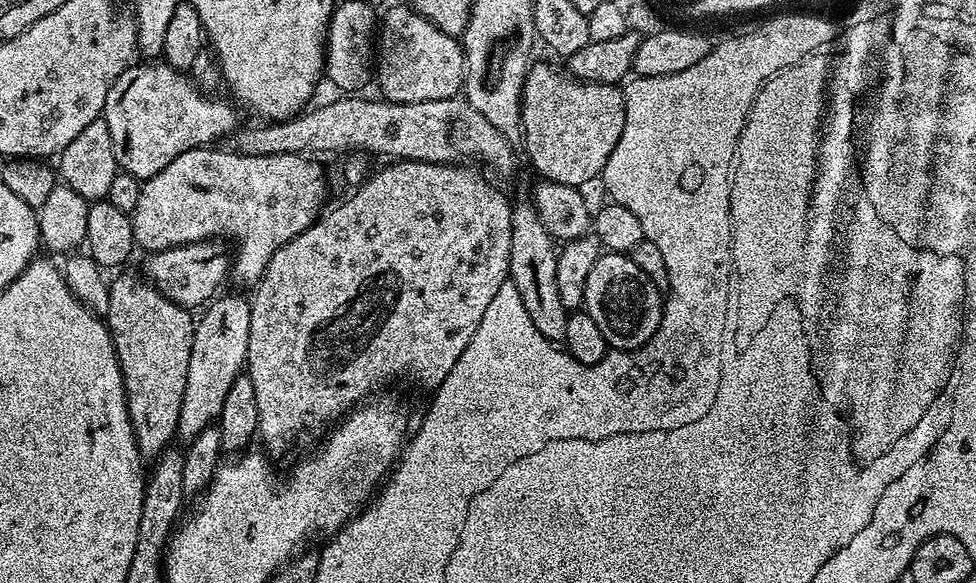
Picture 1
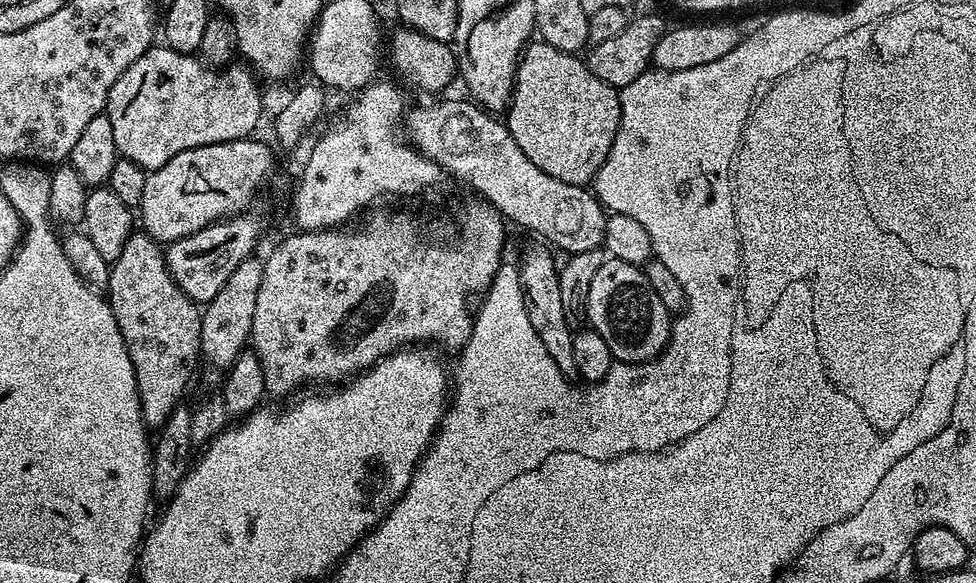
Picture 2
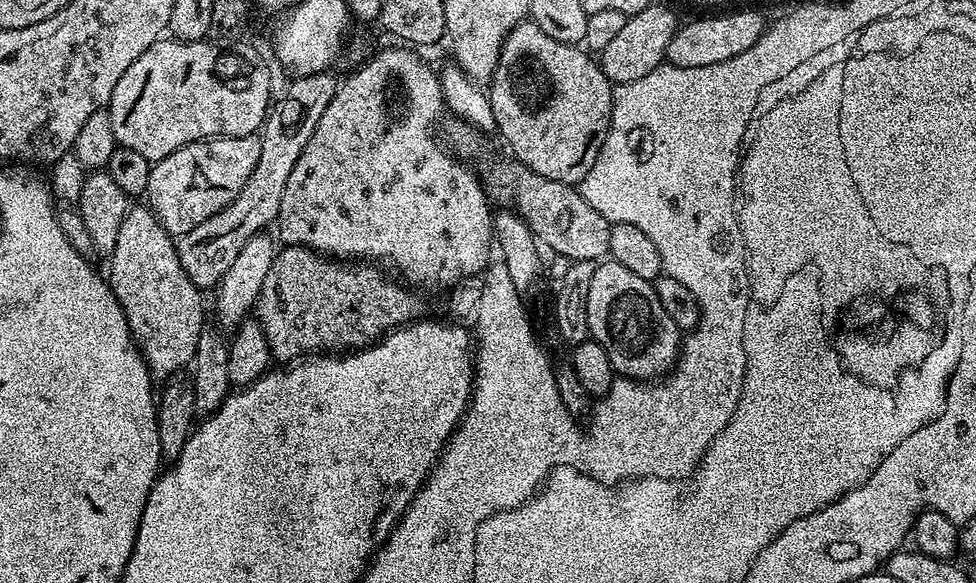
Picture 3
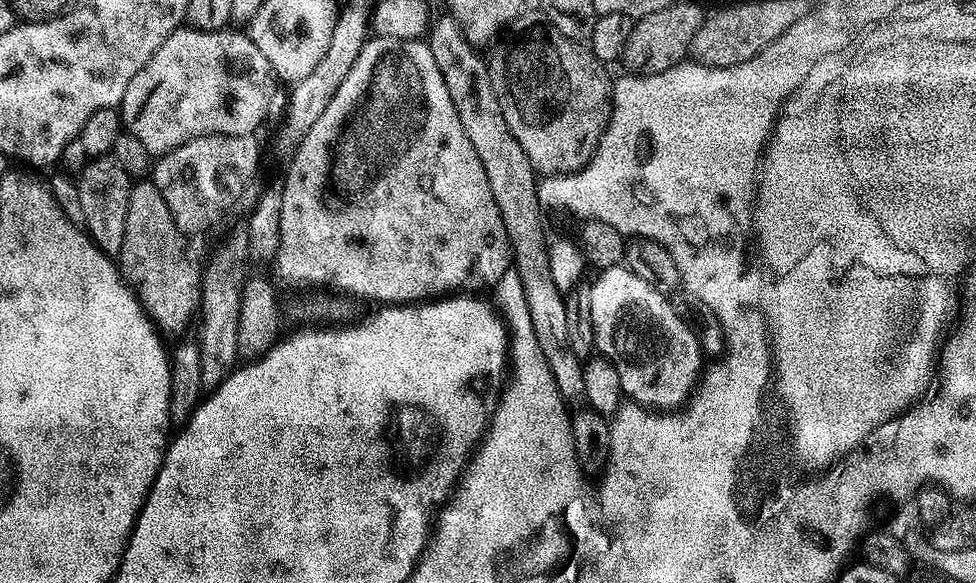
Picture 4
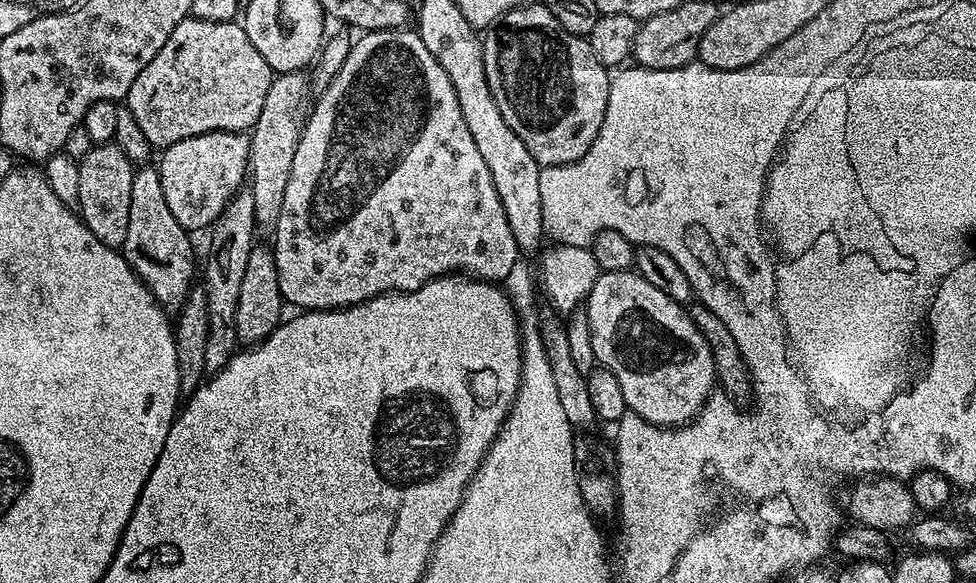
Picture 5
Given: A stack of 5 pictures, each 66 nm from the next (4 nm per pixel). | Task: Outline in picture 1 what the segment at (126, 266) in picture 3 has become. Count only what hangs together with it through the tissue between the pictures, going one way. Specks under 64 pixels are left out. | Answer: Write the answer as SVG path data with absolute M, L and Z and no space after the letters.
M140 274L120 276L116 281L111 281L108 297L110 310L106 323L112 334L112 345L120 363L121 378L124 380L124 397L130 426L140 451L141 461L152 462L177 439L176 427L182 410L182 394L186 394L186 370L190 370L194 316L189 309L167 300Z

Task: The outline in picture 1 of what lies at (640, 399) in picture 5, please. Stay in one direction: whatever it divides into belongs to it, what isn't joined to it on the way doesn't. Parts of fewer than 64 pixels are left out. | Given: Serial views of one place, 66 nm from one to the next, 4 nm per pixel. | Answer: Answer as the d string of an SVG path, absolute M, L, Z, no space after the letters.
M610 251L597 258L587 275L582 308L594 318L598 330L602 330L602 338L606 338L609 349L622 352L642 347L658 330L664 313L661 289L650 282L631 255Z

